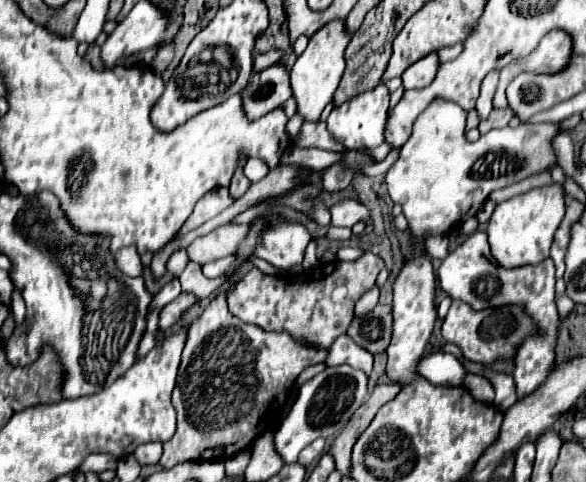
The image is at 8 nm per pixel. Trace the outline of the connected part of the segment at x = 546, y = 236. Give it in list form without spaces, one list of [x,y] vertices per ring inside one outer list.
[[[552,182],[548,186],[534,188],[526,194],[512,196],[506,202],[500,202],[494,208],[494,214],[488,222],[488,242],[492,248],[492,256],[504,268],[538,264],[550,254],[550,244],[556,228],[564,218],[564,186]]]

